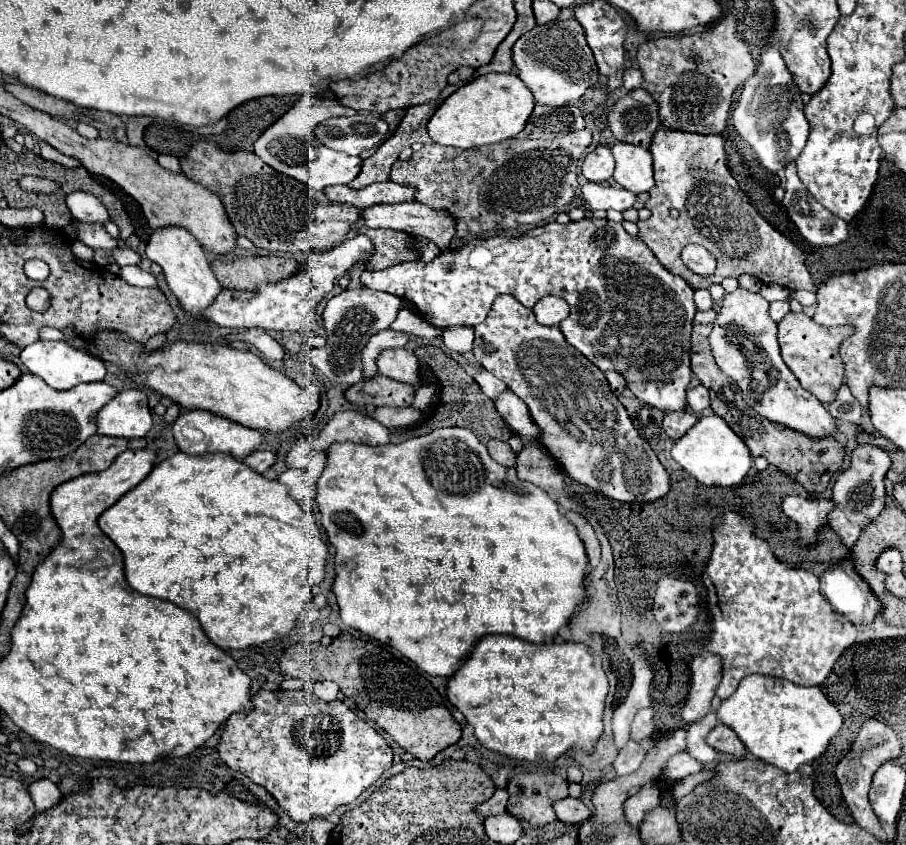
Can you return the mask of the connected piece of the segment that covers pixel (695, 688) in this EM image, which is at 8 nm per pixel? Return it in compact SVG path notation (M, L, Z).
M702 652L690 664L692 670L692 688L680 716L686 724L694 724L702 720L708 712L712 712L712 698L716 696L716 688L722 678L720 658L714 654Z

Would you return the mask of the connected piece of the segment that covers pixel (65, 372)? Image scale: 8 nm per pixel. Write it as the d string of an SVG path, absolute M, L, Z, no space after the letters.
M38 340L20 352L20 360L32 374L40 376L54 390L70 390L84 382L100 382L104 380L104 374L106 374L106 366L102 360L98 360L96 356L84 350L70 346L68 342L60 342L60 340L58 342Z

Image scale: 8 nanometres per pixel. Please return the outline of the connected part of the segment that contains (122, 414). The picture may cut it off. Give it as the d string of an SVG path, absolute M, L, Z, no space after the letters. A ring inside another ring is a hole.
M130 388L122 390L114 402L108 402L108 406L100 410L98 432L106 436L140 438L150 432L152 424L154 420L144 390Z

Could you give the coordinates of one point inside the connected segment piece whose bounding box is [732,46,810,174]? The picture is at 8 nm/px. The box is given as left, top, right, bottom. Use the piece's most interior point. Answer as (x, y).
(768, 116)

